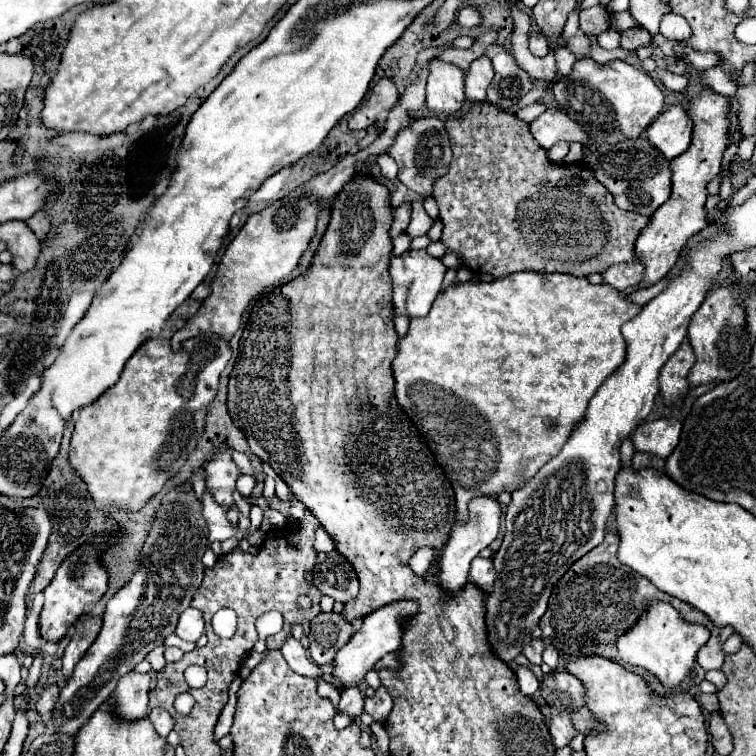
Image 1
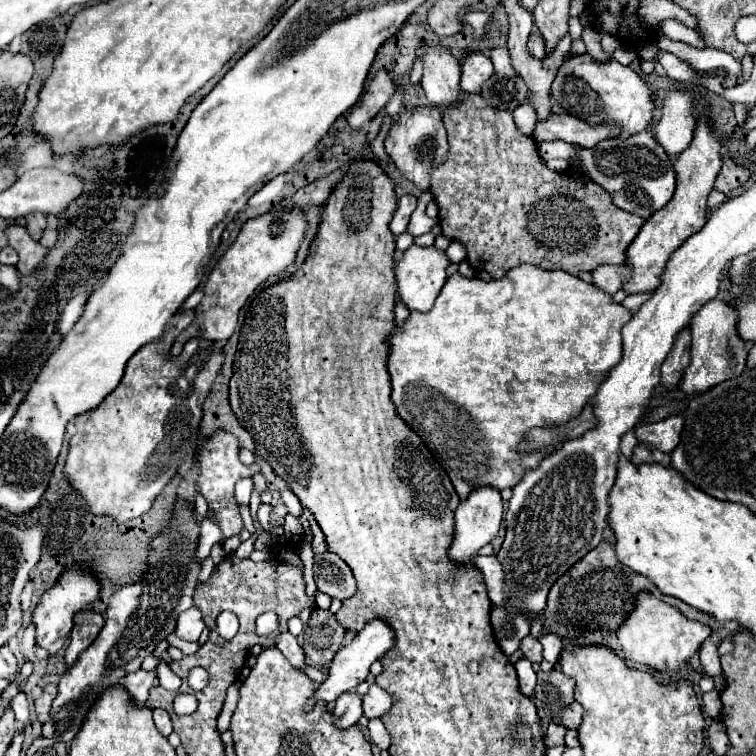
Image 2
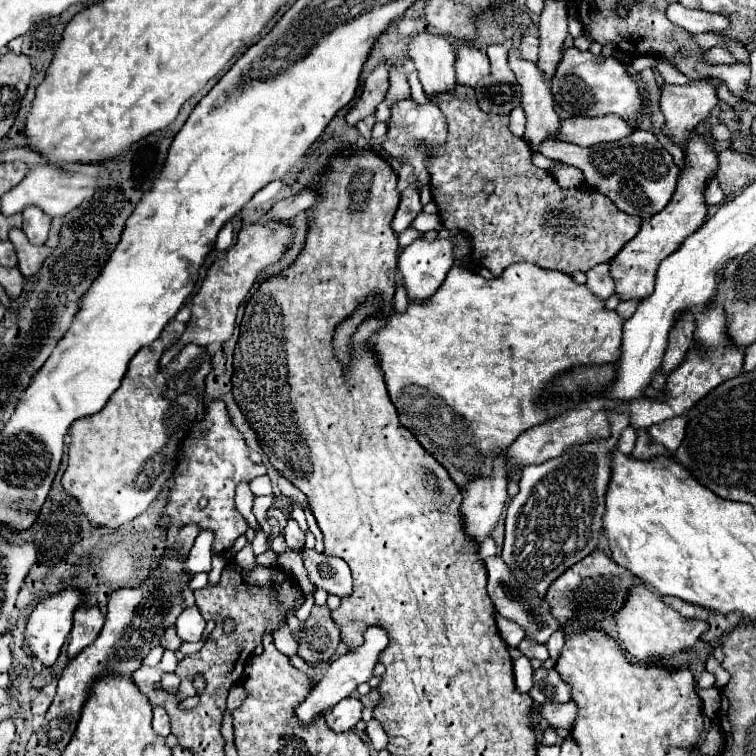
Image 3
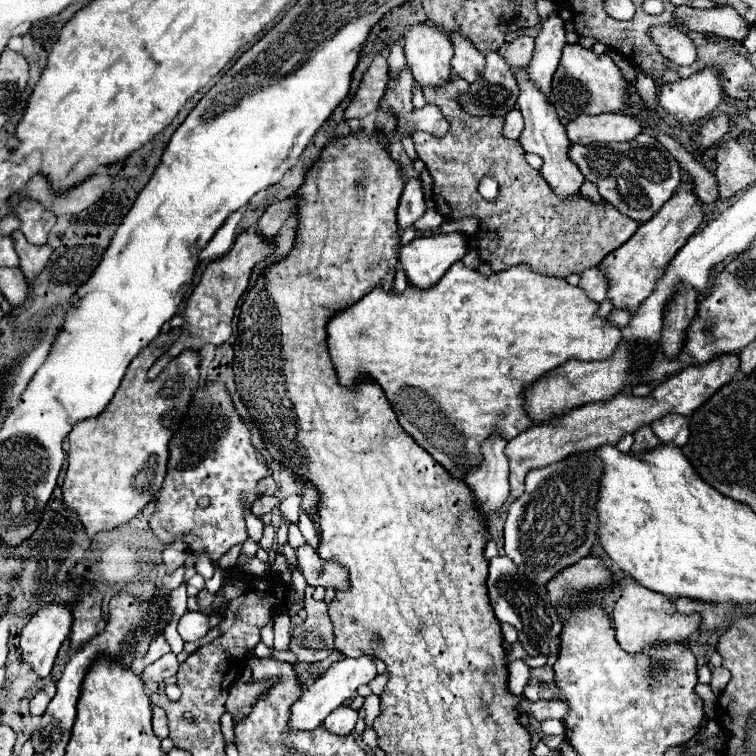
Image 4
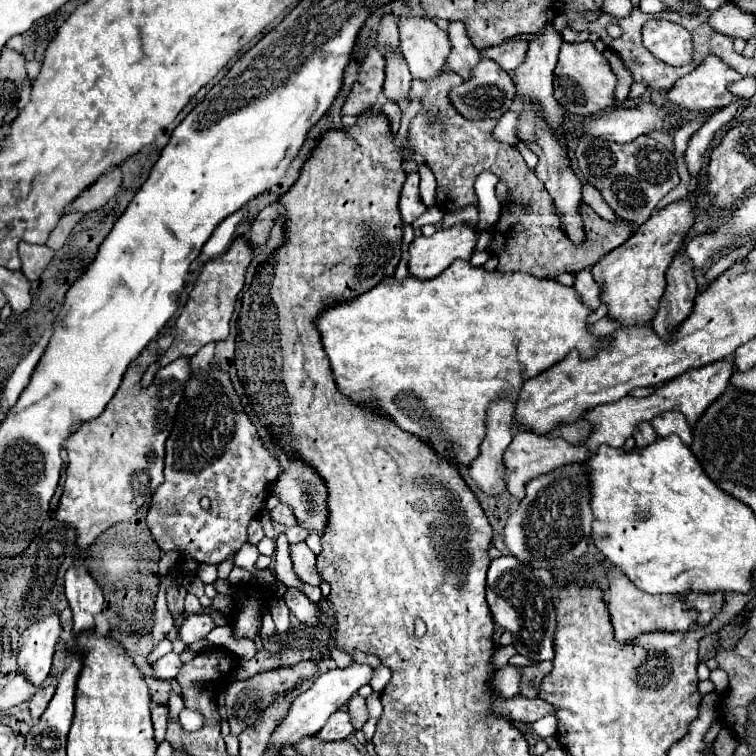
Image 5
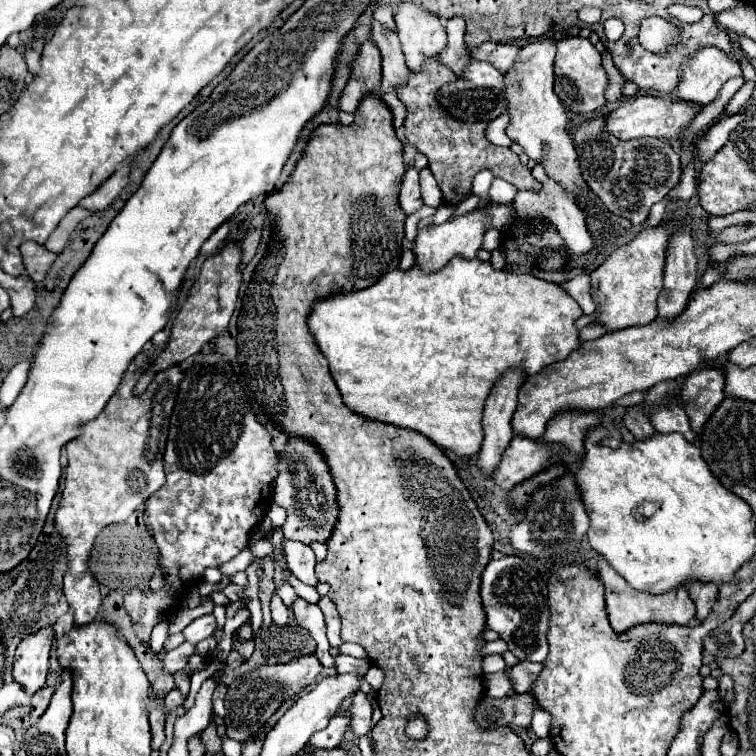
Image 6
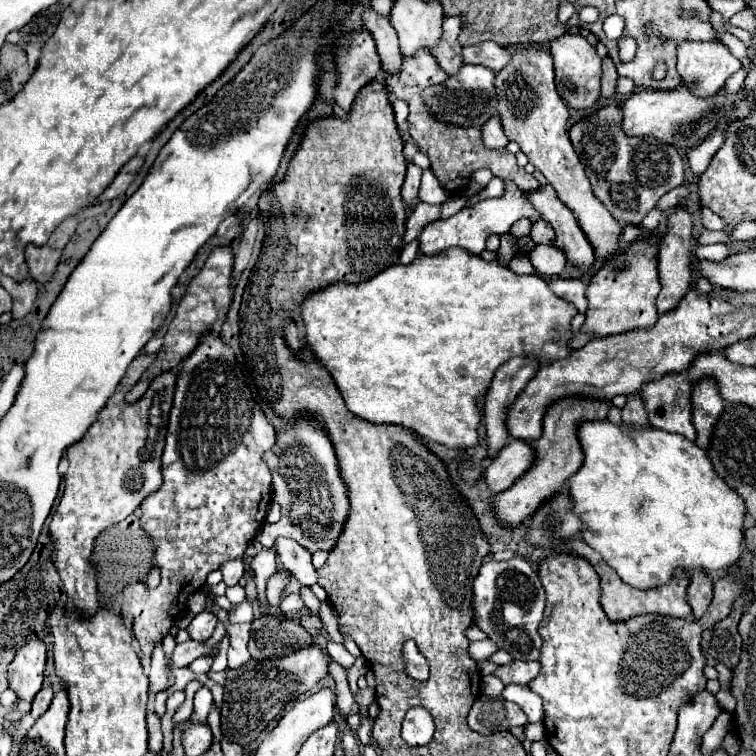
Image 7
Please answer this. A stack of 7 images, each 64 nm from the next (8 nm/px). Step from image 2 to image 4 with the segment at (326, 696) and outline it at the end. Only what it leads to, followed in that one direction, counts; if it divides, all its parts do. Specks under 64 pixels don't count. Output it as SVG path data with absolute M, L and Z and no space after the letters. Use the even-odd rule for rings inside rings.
M362 654L358 658L342 658L340 662L334 662L312 686L304 690L304 696L292 706L290 728L292 730L318 728L334 708L338 708L344 702L350 702L356 696L356 688L368 684L374 676L376 676L376 666L374 666L374 656L370 654Z

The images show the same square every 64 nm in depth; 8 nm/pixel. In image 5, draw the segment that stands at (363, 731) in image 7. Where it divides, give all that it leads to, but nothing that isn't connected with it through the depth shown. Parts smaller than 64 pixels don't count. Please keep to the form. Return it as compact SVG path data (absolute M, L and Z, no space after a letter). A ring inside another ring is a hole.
M352 696L352 700L348 702L348 712L352 716L352 722L354 722L354 728L360 730L362 724L367 722L369 714L366 714L366 706L364 706L364 698L362 696Z

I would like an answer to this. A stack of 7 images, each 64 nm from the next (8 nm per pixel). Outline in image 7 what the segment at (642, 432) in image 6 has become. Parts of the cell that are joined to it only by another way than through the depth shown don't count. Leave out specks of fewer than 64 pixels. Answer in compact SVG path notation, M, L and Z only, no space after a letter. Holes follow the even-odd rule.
M630 394L628 396L628 402L622 408L622 420L624 420L624 424L634 426L634 428L648 428L650 426L648 414L646 414L644 404L640 400L640 394Z

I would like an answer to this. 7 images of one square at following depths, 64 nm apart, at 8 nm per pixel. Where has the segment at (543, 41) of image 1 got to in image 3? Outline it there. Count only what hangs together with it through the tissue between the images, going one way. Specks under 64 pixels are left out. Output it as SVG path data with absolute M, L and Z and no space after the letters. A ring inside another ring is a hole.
M526 34L526 36L522 38L522 46L520 46L520 50L522 50L522 56L524 56L526 60L536 62L536 60L538 60L538 52L540 52L540 40L538 40L536 36Z

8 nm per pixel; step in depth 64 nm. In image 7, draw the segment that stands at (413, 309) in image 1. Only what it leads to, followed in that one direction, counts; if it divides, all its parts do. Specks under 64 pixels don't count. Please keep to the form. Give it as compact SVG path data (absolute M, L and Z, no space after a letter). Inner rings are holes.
M506 182L506 192L502 198L488 198L478 202L476 206L464 208L458 214L450 216L450 218L442 218L436 222L430 222L422 232L420 232L420 254L422 256L440 256L450 248L464 248L470 254L480 254L484 250L484 242L490 234L506 234L510 230L510 226L516 220L528 218L530 222L540 220L540 214L526 202L524 192L520 188L516 188L514 182Z

